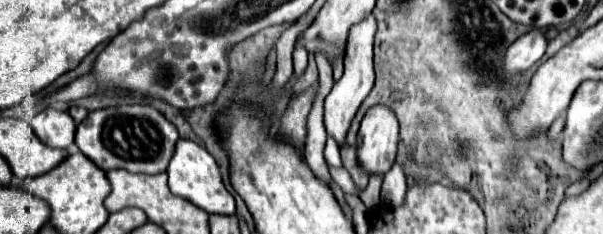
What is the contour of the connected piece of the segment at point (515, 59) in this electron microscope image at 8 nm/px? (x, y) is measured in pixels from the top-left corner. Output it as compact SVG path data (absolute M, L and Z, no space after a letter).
M532 31L528 35L518 37L514 41L504 57L504 71L514 75L514 73L524 73L528 71L534 63L540 61L540 57L546 51L546 37L540 31Z

